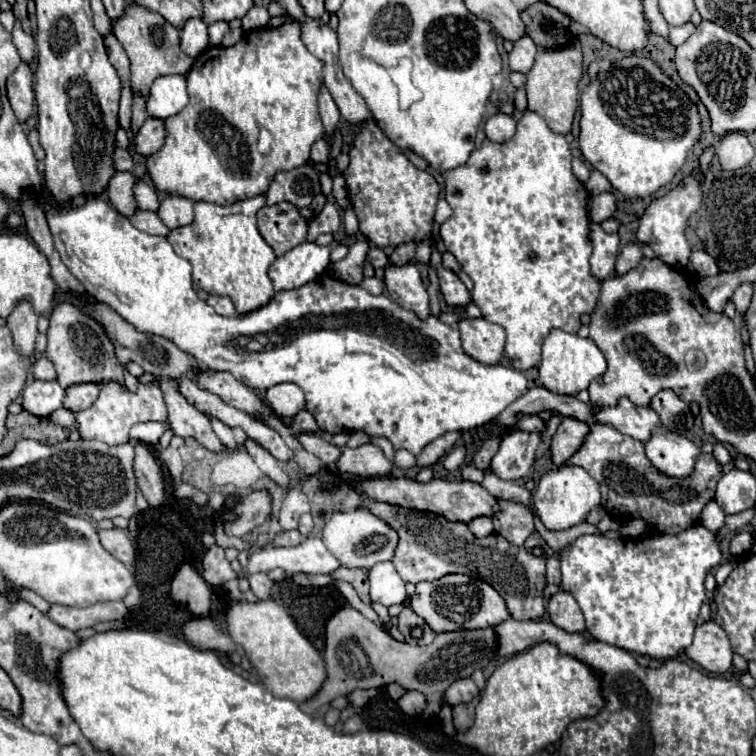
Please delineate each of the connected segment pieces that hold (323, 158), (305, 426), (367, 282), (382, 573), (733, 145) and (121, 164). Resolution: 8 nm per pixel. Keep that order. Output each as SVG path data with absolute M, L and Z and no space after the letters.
M318 139L314 145L312 145L312 155L310 159L314 163L328 163L328 143L324 139Z
M308 411L299 412L293 417L281 417L281 421L295 433L300 431L321 432L318 423L316 423L316 419Z
M366 277L360 287L364 287L366 291L370 291L372 295L380 295L384 291L384 281L380 281L378 277Z
M392 561L376 563L368 573L368 581L370 581L370 597L372 597L372 601L382 603L386 607L402 605L406 601L404 581L398 575L398 571L394 569Z
M734 131L722 137L722 141L716 147L716 155L724 169L734 171L748 165L748 161L754 157L754 147L742 133Z
M116 149L116 155L112 155L112 165L118 171L132 171L132 155L128 149Z

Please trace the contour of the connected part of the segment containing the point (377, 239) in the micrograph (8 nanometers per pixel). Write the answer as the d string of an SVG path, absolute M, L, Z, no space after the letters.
M374 119L360 123L360 131L350 149L350 165L342 173L348 187L350 205L358 217L360 233L376 247L398 247L402 243L420 243L424 237L434 233L434 209L440 197L440 185L428 171L420 171L410 163L410 159L378 129Z

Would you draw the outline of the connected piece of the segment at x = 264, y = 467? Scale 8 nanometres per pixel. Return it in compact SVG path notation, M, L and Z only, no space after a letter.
M246 439L246 449L248 449L248 453L252 455L252 459L256 461L256 465L260 467L260 471L262 471L264 475L268 475L270 479L274 479L282 489L288 489L288 487L290 487L290 479L288 479L288 475L284 473L282 465L280 465L264 447L256 445L252 439Z

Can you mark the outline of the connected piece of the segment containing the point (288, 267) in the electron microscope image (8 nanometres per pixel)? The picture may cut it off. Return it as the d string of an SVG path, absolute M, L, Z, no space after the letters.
M337 241L326 247L320 247L316 243L300 243L288 253L280 255L272 267L268 269L268 275L274 283L276 291L290 291L306 285L308 281L316 279L324 273L324 269L330 263L330 251L338 245Z

